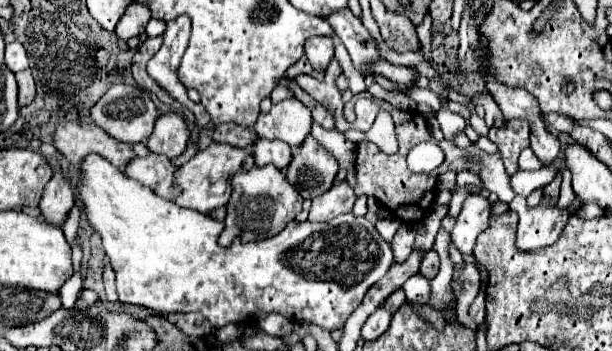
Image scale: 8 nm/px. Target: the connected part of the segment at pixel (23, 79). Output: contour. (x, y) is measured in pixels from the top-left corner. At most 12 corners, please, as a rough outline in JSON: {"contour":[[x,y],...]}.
{"contour":[[32,71],[16,73],[18,103],[30,105],[36,97]]}

